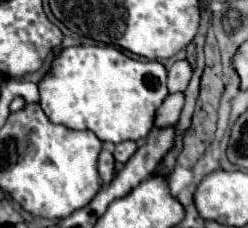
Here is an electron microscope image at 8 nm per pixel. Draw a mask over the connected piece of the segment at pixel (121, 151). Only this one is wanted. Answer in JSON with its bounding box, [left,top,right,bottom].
[114,141,138,163]

